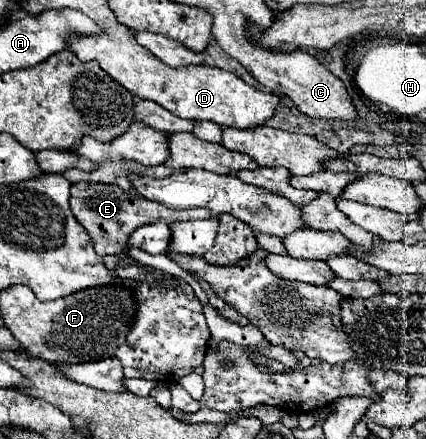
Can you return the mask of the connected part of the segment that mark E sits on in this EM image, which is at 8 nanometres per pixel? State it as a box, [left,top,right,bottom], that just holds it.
[70,182,212,256]

